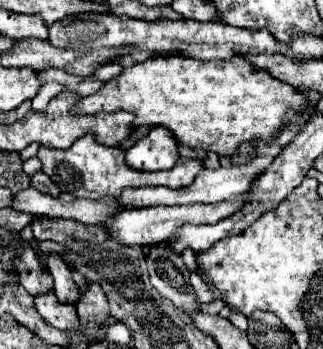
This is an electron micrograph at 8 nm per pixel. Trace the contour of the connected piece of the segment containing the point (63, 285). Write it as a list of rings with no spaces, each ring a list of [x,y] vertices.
[[[51,252],[45,258],[45,264],[47,264],[49,274],[53,276],[53,292],[55,292],[55,296],[61,302],[73,304],[77,300],[77,296],[79,296],[79,290],[77,290],[77,284],[73,282],[73,278],[71,278],[71,272],[69,272],[67,264],[63,262],[63,258],[59,254]]]

